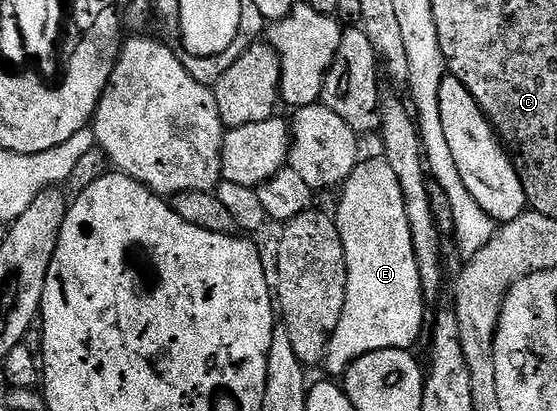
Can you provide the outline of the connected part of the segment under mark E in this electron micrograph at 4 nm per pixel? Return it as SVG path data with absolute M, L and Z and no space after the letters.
M384 156L365 160L358 160L355 171L345 180L335 212L347 255L347 299L323 362L329 375L345 374L354 359L380 349L412 350L413 332L425 321L427 302L421 294L399 179L395 179Z

